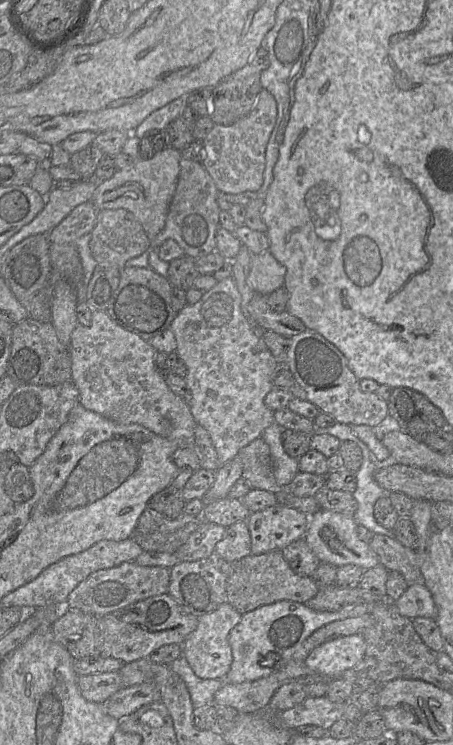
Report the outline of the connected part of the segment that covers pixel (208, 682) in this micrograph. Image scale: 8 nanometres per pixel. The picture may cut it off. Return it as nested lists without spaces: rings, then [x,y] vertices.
[[[184,655],[172,661],[169,667],[185,682],[194,708],[214,705],[214,695],[225,684],[225,677],[223,679],[198,677]]]

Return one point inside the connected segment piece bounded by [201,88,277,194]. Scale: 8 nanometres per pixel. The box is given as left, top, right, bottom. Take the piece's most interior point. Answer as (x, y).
(234, 155)

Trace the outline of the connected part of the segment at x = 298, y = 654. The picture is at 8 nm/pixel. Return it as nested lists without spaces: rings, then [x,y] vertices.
[[[370,613],[330,622],[314,631],[294,653],[292,660],[296,663],[305,661],[310,652],[319,645],[333,639],[361,634],[362,631],[374,624]]]

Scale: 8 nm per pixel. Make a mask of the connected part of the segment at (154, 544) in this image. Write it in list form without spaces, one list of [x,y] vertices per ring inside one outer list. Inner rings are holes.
[[[147,506],[130,538],[144,551],[175,553],[202,523],[201,516],[184,513],[170,519]]]

